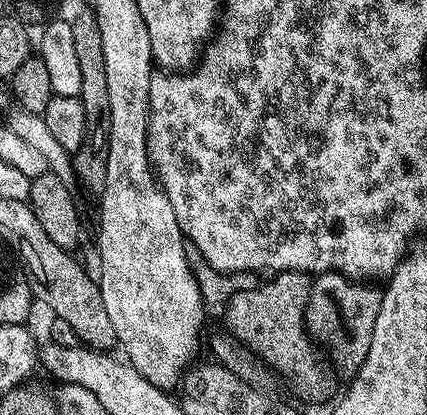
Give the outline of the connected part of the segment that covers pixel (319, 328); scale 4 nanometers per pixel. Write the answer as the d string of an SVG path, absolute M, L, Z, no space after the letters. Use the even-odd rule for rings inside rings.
M324 271L314 276L307 302L307 330L320 344L331 346L329 359L340 376L355 375L365 361L373 341L373 325L377 325L377 313L381 313L382 300L383 292L378 286L350 279L339 271Z

